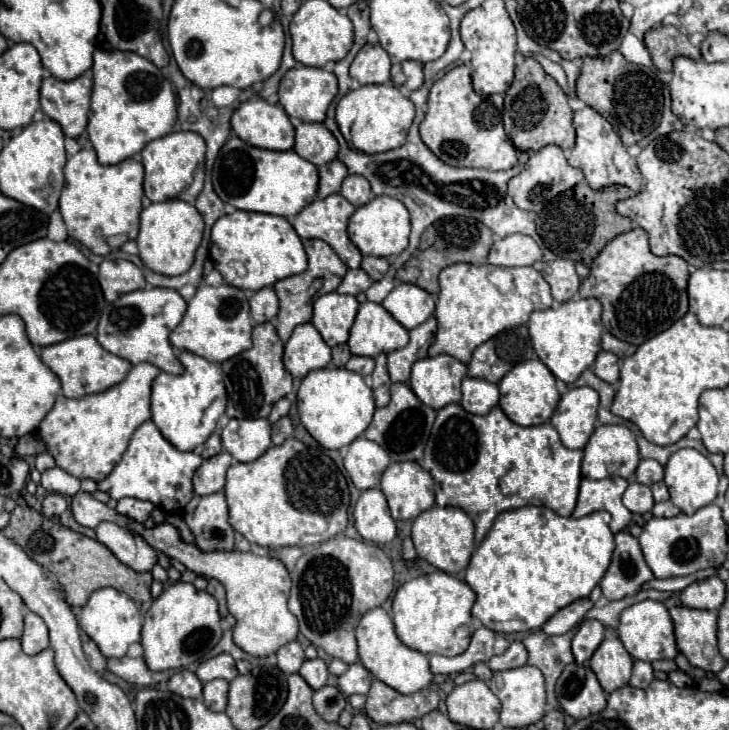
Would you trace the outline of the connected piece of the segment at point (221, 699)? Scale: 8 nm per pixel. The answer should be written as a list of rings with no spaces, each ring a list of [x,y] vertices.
[[[213,679],[203,685],[203,699],[211,711],[225,711],[229,695],[229,683],[225,679]]]

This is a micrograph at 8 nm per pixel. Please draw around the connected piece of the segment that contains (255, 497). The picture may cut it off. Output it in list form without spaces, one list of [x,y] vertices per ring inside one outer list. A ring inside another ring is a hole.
[[[295,437],[269,447],[251,463],[233,463],[227,471],[225,497],[231,527],[261,547],[305,547],[327,541],[347,527],[349,489],[343,473],[325,449],[307,447]]]

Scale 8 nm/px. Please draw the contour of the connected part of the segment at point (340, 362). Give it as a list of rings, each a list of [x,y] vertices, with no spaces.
[[[337,345],[333,347],[333,365],[335,367],[345,367],[345,363],[349,361],[351,357],[351,351],[347,345]]]

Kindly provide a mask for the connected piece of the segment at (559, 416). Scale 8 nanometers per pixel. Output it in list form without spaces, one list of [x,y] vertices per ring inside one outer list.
[[[575,387],[561,395],[561,401],[551,417],[561,441],[569,449],[583,449],[597,421],[599,395],[591,387]]]

